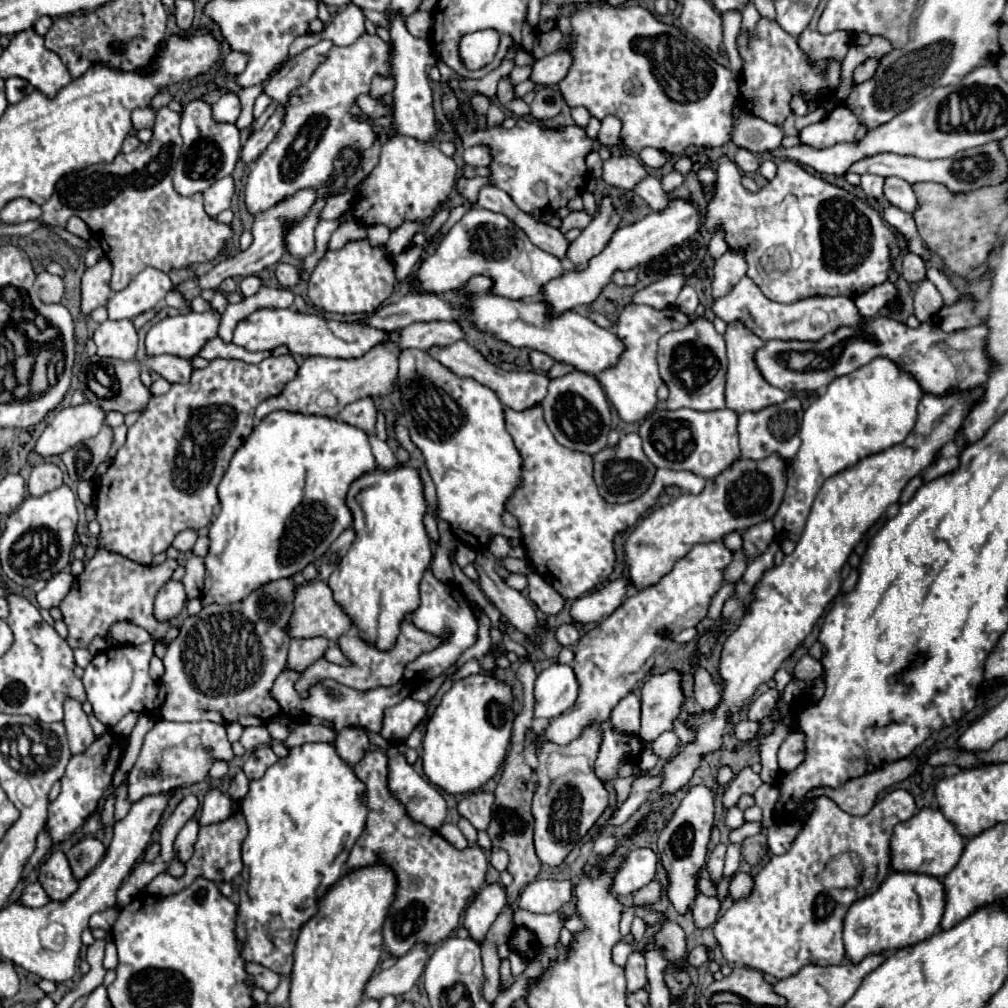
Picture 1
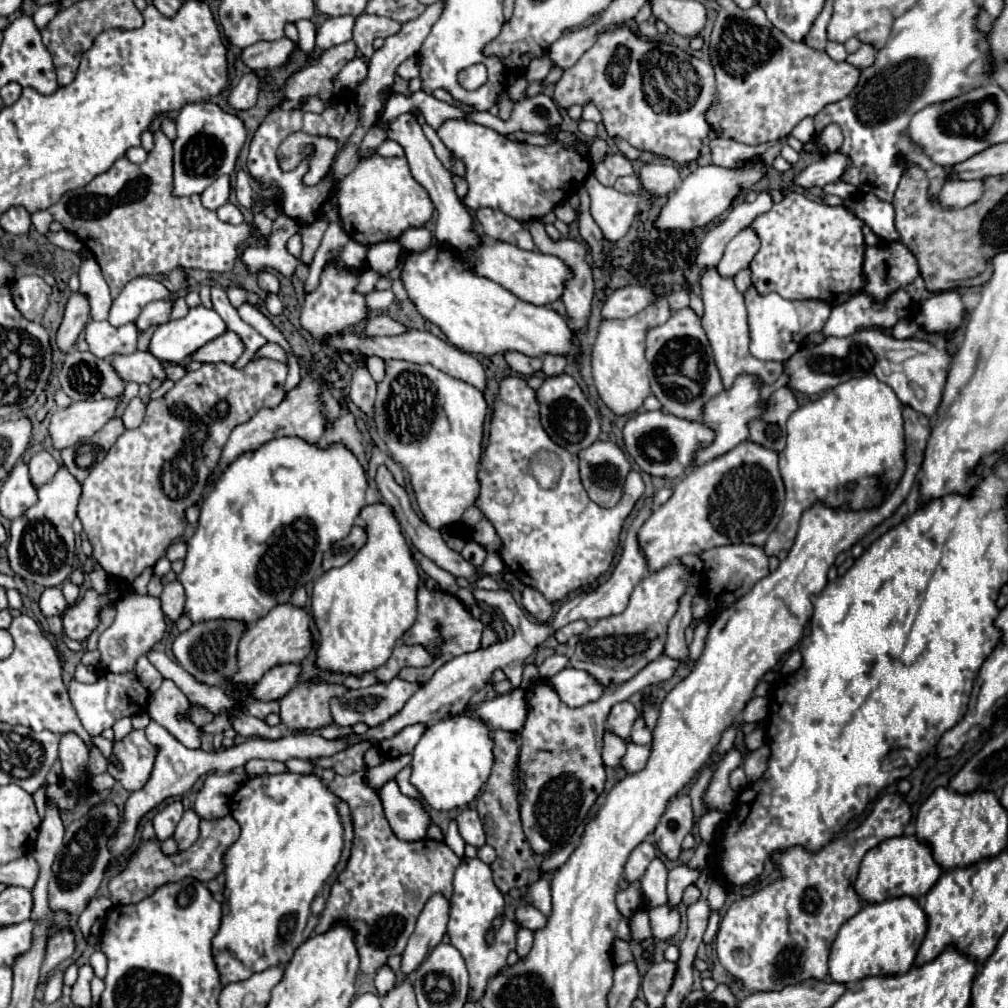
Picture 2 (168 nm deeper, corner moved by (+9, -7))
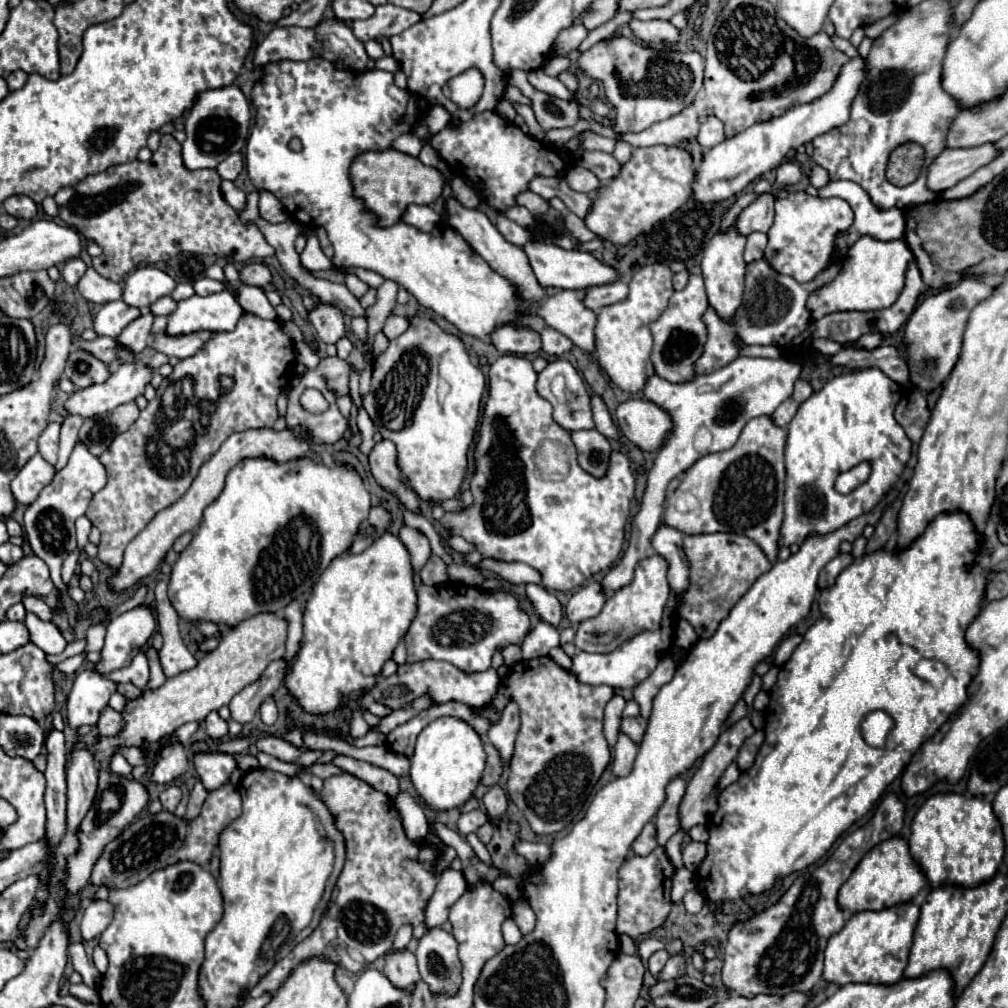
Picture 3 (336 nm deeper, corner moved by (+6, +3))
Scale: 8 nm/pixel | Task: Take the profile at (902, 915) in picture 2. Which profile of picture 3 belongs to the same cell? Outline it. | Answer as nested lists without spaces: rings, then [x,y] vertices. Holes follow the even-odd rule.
[[[901,903],[891,909],[863,911],[853,915],[827,943],[823,979],[835,985],[861,981],[881,981],[881,985],[893,985],[893,981],[901,981],[917,921],[919,907],[915,903]]]

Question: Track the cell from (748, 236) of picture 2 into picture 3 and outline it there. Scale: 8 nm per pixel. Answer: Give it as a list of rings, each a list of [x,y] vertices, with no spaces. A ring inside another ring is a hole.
[[[771,193],[757,195],[757,199],[753,203],[749,203],[737,219],[739,233],[743,233],[743,235],[749,235],[753,231],[767,233],[769,227],[773,225],[773,217],[775,217],[773,205],[775,205],[775,197]]]

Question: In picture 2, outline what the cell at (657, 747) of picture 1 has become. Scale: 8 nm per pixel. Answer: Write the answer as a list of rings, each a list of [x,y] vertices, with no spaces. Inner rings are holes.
[[[628,741],[628,749],[626,749],[626,755],[622,759],[622,767],[628,773],[638,773],[638,771],[642,771],[646,767],[648,757],[650,757],[650,747],[636,745],[636,743]]]

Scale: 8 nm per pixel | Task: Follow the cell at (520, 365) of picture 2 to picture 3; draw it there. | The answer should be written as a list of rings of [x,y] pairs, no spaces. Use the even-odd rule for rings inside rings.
[[[513,323],[499,325],[491,333],[491,341],[501,353],[515,353],[515,355],[529,355],[541,349],[541,337],[531,327],[523,325],[517,327]]]

